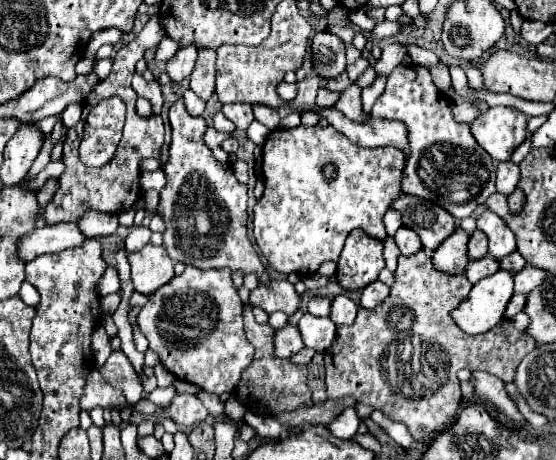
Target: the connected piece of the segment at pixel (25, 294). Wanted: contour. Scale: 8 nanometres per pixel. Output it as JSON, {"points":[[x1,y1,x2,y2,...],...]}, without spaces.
{"points":[[26,281,22,283,22,289,18,291,18,297,20,297,26,305,30,305,30,307,36,307,36,303,40,301,40,297,36,295,36,289,34,289,32,285,28,285]]}

